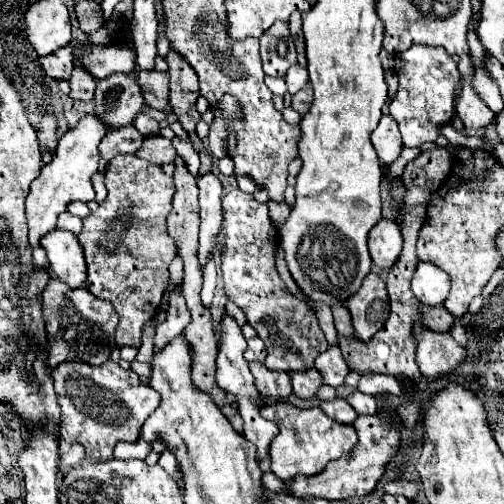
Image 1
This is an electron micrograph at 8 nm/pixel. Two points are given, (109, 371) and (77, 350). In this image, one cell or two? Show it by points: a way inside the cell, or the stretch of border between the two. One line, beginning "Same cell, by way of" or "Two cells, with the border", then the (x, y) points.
Two cells, with the border (50, 370), (58, 368), (60, 364), (66, 364), (70, 362), (97, 366), (103, 365), (105, 361), (110, 360)

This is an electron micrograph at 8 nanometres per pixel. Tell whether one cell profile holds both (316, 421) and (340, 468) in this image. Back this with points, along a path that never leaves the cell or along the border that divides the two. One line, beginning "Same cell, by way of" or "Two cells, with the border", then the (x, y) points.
Two cells, with the border (300, 476), (312, 477), (318, 475), (323, 472), (323, 469), (326, 469), (326, 466), (331, 461), (350, 453), (358, 441), (357, 432), (353, 426)

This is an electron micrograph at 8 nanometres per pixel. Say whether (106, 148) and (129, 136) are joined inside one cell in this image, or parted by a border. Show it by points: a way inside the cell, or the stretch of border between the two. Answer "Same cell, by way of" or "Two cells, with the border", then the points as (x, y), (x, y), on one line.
Same cell, by way of (125, 132)

